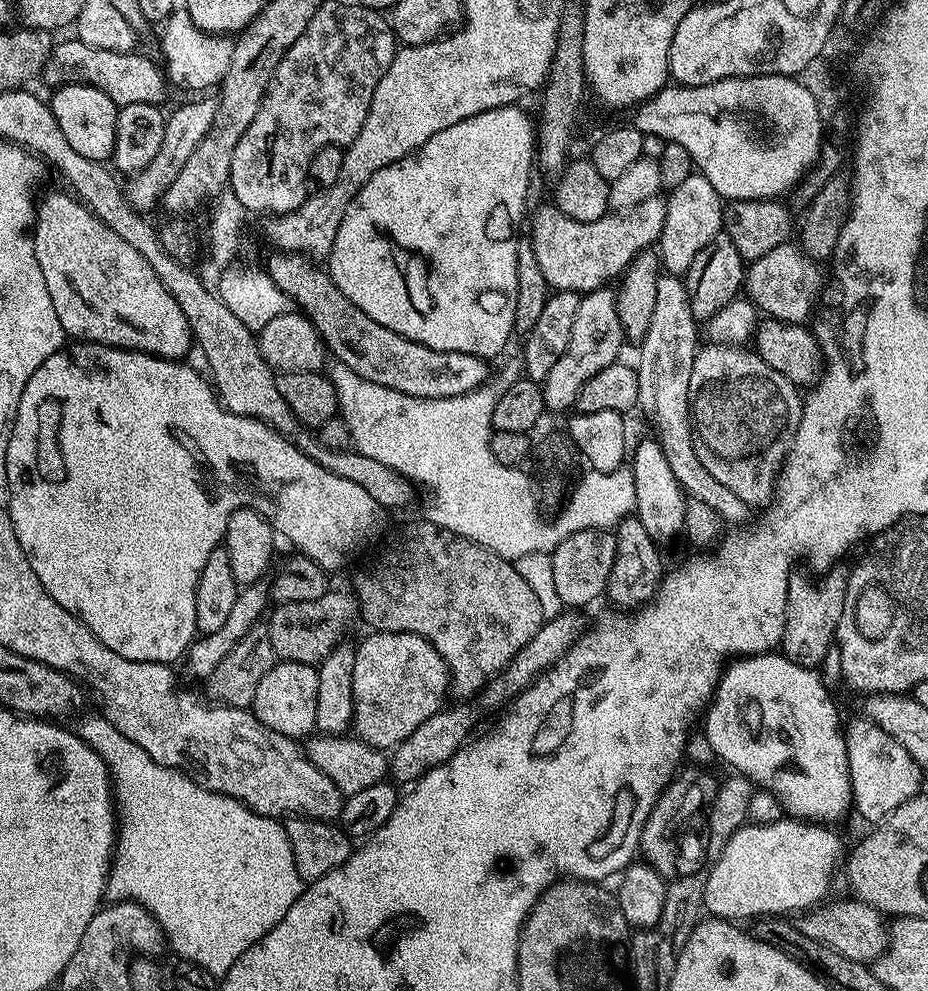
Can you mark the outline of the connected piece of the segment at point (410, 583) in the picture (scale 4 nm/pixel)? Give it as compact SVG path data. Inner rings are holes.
M421 522L421 524L412 524L365 572L360 572L356 576L356 588L354 595L360 601L360 613L362 620L369 624L369 629L377 632L413 632L422 638L426 638L438 650L438 654L446 662L448 675L450 677L450 688L454 693L457 692L460 698L472 698L477 695L487 685L488 681L498 675L504 668L507 668L515 655L523 647L527 646L532 638L537 634L540 627L545 624L546 619L543 616L542 608L538 604L538 597L530 588L530 583L516 569L515 563L510 560L504 560L501 556L494 554L462 538L455 536L450 530L440 528L437 524Z

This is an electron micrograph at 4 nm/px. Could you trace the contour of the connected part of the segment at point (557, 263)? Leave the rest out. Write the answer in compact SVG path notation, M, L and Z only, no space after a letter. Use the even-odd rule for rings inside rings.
M663 195L655 196L654 198L646 198L646 202L642 202L638 206L634 206L633 208L629 208L627 210L612 210L609 211L608 215L603 216L602 218L598 218L594 222L580 222L575 220L574 218L570 218L566 214L562 214L560 209L555 206L549 206L549 208L540 208L536 213L533 211L530 216L530 224L532 220L532 233L530 233L530 239L532 241L532 245L534 246L534 258L538 258L538 267L542 269L542 274L546 278L546 282L548 283L549 289L555 290L557 292L593 292L596 288L601 288L604 285L607 285L608 280L612 280L621 275L624 272L625 268L628 267L628 264L631 263L633 259L640 252L649 251L659 241L660 235L662 234L662 226L666 226L666 206L668 205L667 199Z

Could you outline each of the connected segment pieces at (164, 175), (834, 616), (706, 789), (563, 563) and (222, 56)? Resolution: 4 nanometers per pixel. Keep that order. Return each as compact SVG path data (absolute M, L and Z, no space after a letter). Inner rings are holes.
M204 94L199 98L188 98L185 104L180 104L172 113L170 111L167 113L162 146L154 162L150 162L150 166L146 166L141 172L135 173L129 179L132 181L126 184L128 201L135 209L145 210L144 208L152 208L155 204L157 207L164 191L174 182L174 178L178 178L178 174L182 174L182 166L190 162L190 154L194 154L198 142L202 142L202 138L210 134L210 126L214 126L217 105L215 95Z
M828 570L815 584L808 576L793 574L788 578L788 609L784 615L783 655L804 668L815 669L828 656L828 647L833 647L838 622L846 602L848 576L837 570Z
M685 767L669 781L660 797L654 802L640 835L640 848L649 856L645 856L646 863L654 870L658 870L658 874L665 878L675 877L678 872L676 869L676 831L683 826L684 820L690 819L700 807L701 809L705 807L707 796L711 795L716 788L715 782L713 783L708 775L702 773L704 771L691 767L688 769Z
M603 528L578 530L567 536L550 553L554 570L554 583L564 606L572 610L583 609L583 604L592 604L608 590L610 570L614 570L616 538L611 531Z
M182 6L168 17L163 28L164 33L160 36L160 52L164 55L162 70L175 87L177 84L185 88L188 94L204 94L223 84L234 54L234 43L227 35L213 36L194 26L190 14Z

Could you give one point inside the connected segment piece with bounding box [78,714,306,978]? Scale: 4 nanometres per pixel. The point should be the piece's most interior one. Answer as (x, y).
(217, 877)

